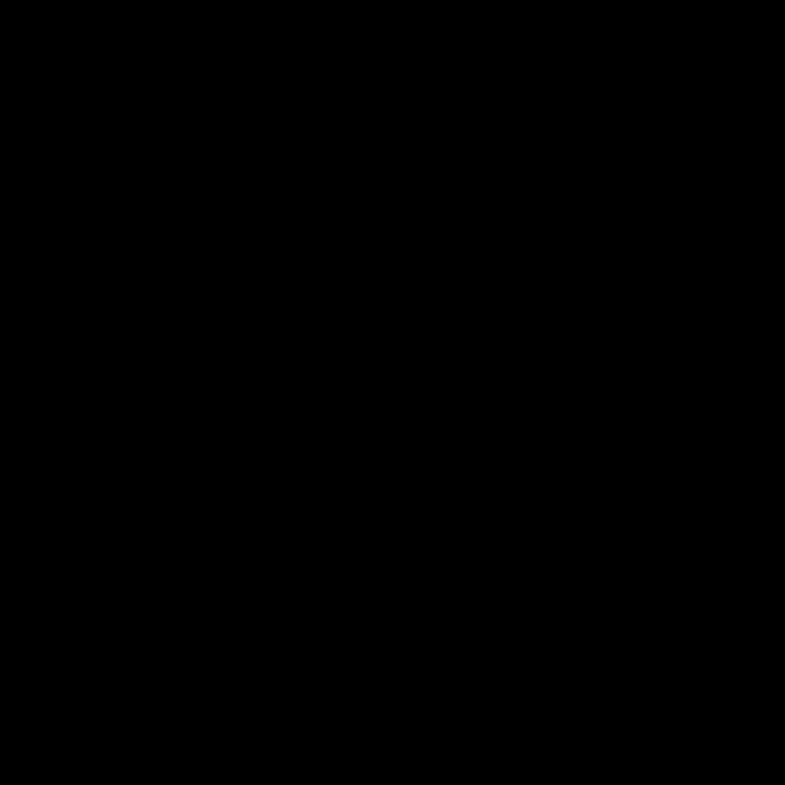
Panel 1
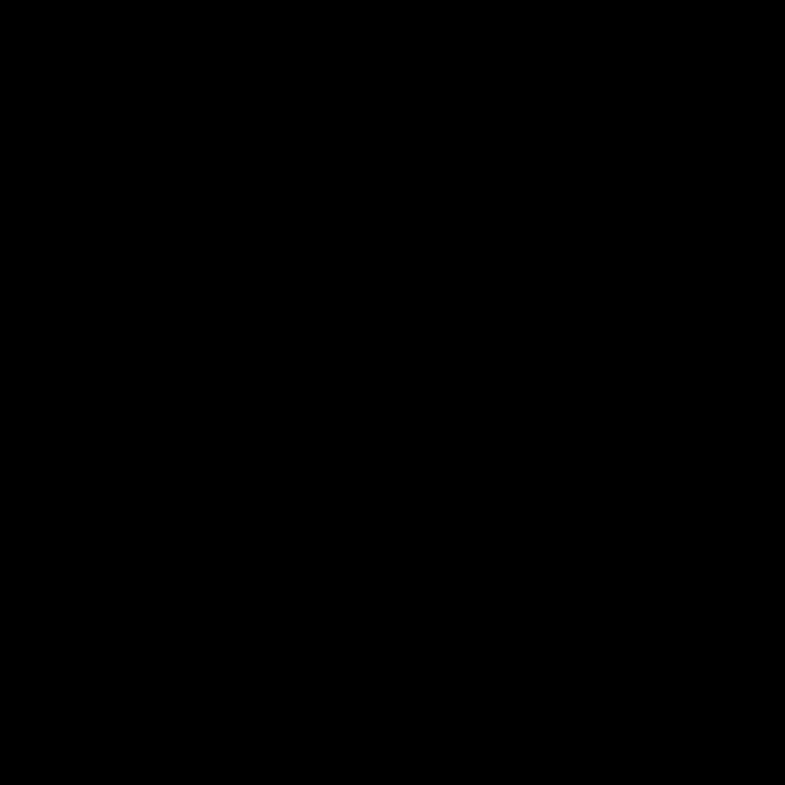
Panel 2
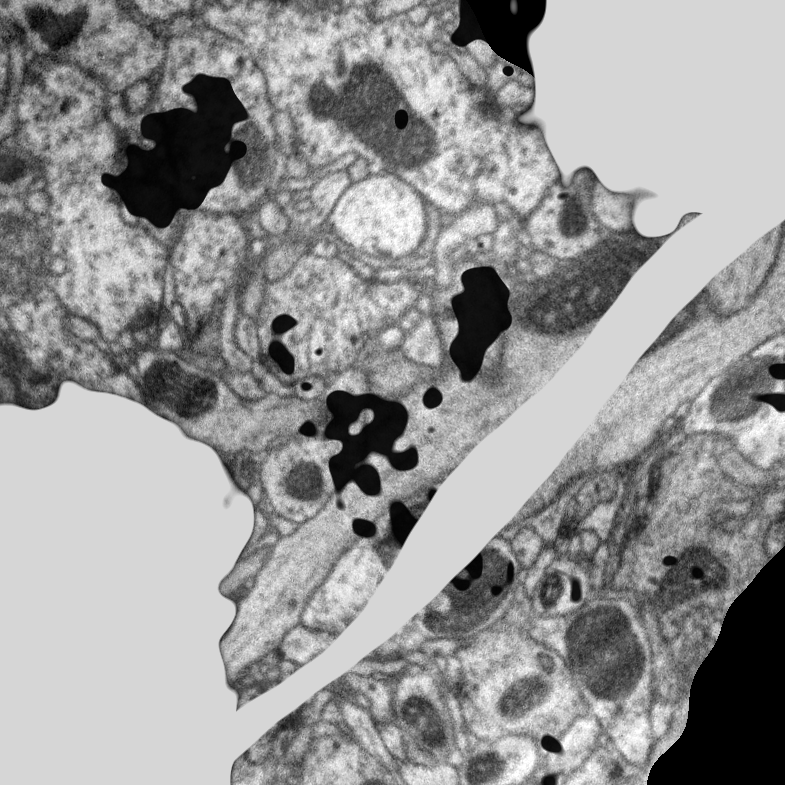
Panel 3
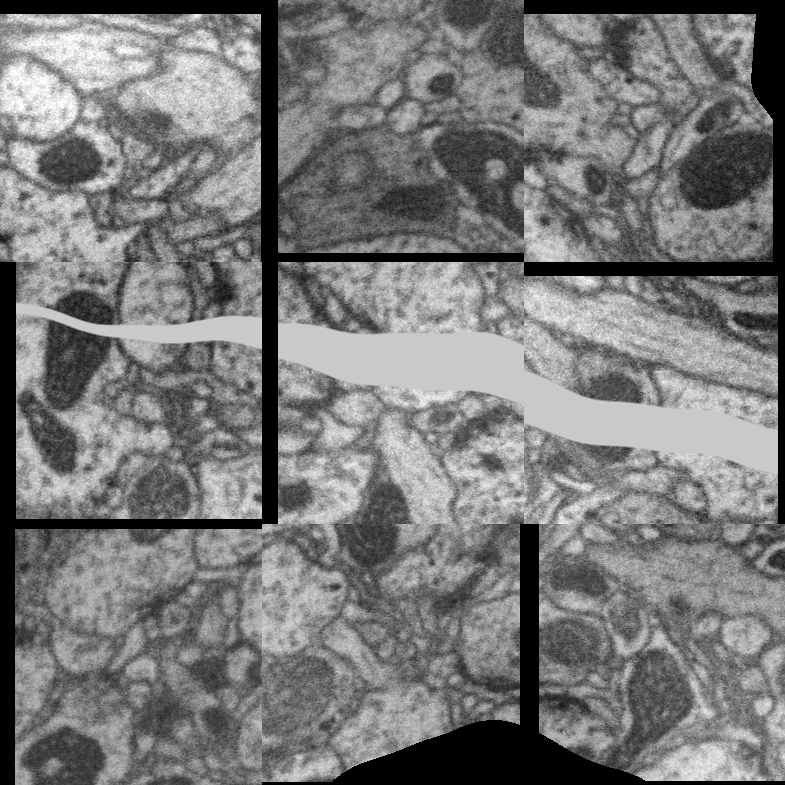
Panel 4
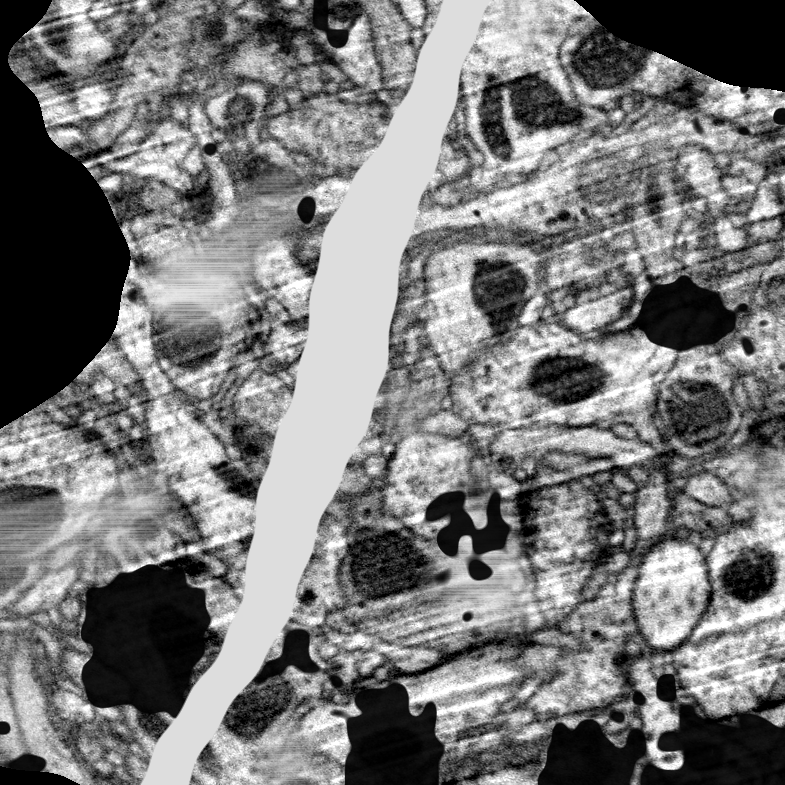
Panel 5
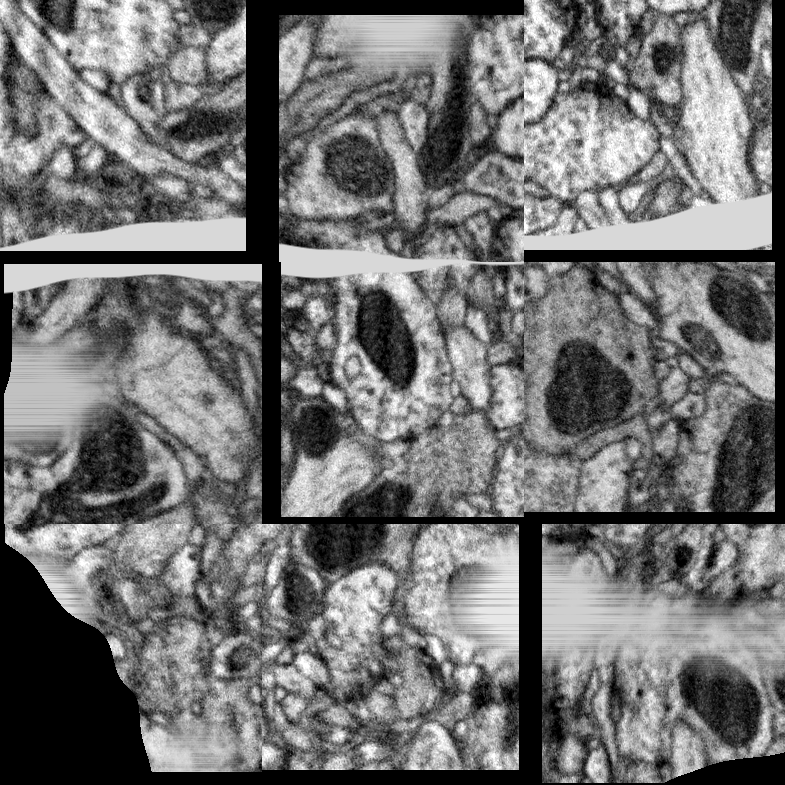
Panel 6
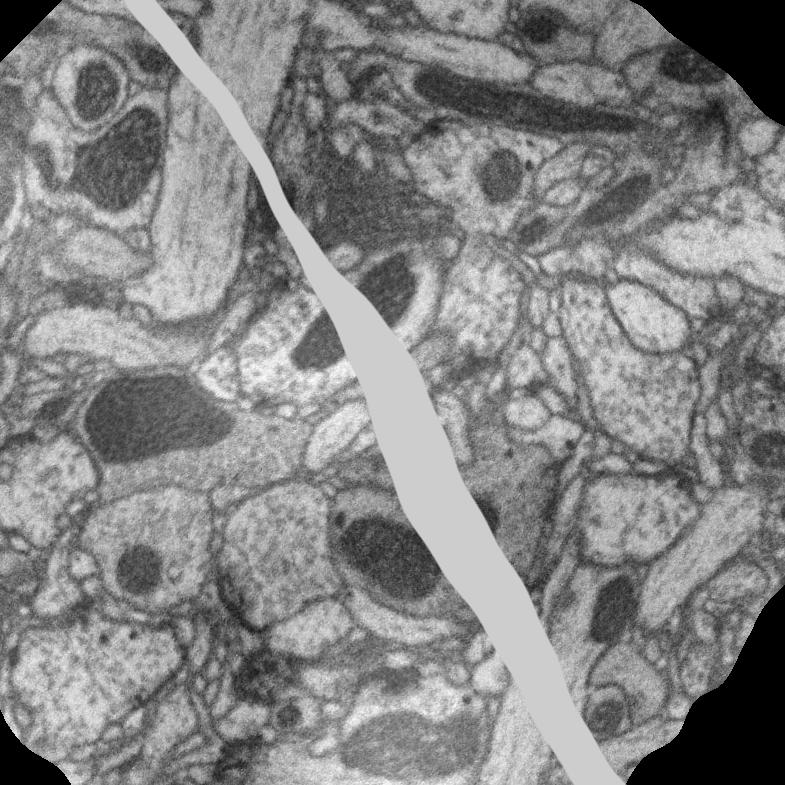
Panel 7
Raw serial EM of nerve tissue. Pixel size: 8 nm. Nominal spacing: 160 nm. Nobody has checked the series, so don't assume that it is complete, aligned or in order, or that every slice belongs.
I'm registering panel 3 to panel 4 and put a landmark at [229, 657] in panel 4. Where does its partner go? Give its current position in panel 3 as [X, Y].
[89, 196]

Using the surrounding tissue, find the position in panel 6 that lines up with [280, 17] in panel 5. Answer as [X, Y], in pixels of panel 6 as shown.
[161, 671]

